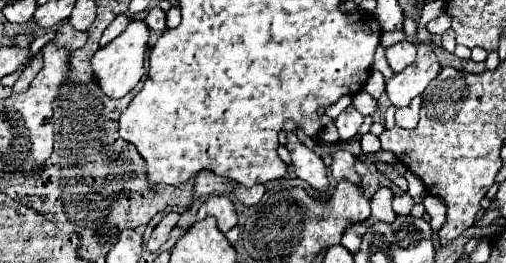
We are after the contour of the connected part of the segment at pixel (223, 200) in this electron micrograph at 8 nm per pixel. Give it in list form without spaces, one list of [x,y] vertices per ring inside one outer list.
[[[210,196],[198,210],[196,220],[204,220],[206,216],[214,216],[218,220],[218,228],[226,234],[236,226],[236,210],[228,196]]]

